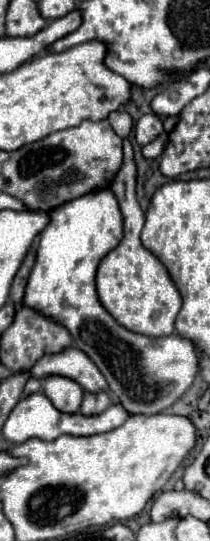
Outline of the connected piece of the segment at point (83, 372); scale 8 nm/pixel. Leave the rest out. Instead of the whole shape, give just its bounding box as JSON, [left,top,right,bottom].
[31,348,109,394]

